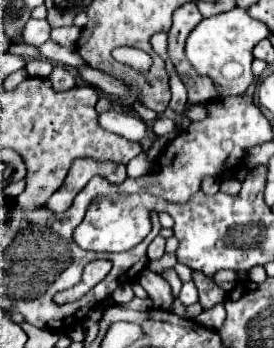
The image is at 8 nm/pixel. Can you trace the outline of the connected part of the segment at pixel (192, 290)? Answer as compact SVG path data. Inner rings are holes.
M192 281L184 283L184 285L182 285L182 291L180 291L180 295L178 295L178 299L180 299L184 305L192 305L192 303L196 301L196 285L194 285Z

